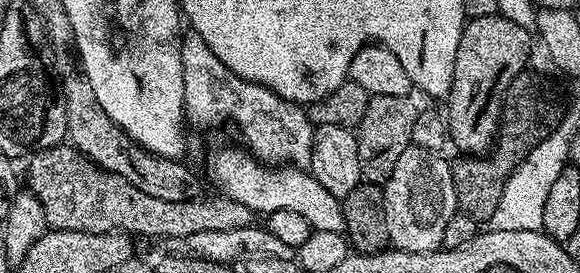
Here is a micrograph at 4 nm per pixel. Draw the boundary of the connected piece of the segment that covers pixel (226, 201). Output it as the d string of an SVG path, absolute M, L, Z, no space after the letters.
M71 146L33 152L26 163L27 191L33 192L38 202L42 202L48 227L57 232L127 232L136 238L161 236L164 240L180 240L183 236L199 238L204 232L214 230L242 230L254 224L254 213L242 206L242 202L234 202L226 195L215 194L209 200L197 198L166 202L166 198L154 198L138 190L138 186L126 182L126 178L96 167L88 157Z

